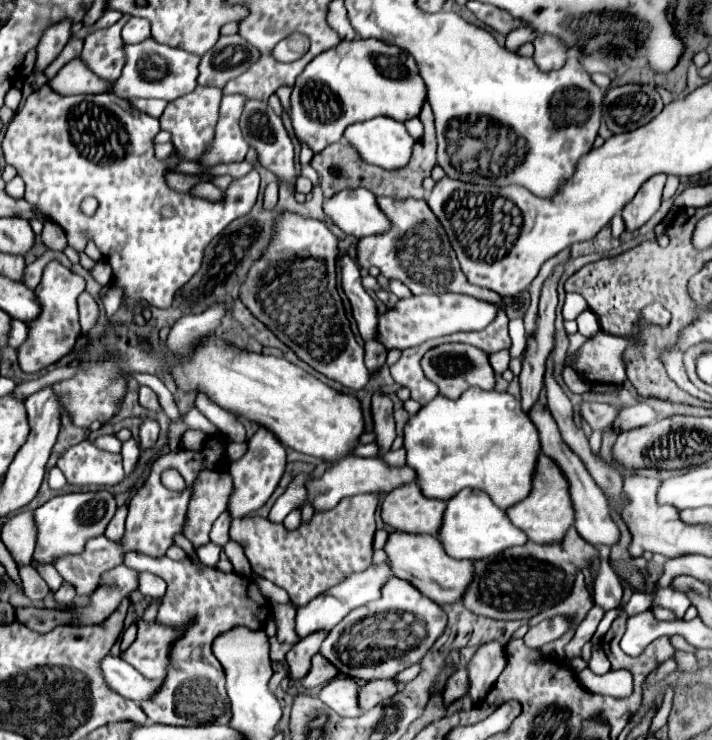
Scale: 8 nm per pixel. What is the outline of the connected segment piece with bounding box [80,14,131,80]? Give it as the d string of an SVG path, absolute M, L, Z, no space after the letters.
M124 14L110 28L96 30L84 38L84 50L80 58L88 64L92 72L98 72L100 78L116 80L116 76L120 76L120 68L124 66L124 42L120 38L120 28L123 28L130 18L130 15Z

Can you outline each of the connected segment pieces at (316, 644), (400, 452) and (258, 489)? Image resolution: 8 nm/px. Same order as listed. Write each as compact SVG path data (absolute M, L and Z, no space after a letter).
M314 632L290 648L290 652L286 654L286 662L290 668L290 676L294 680L300 680L308 674L310 660L320 650L320 644L324 638L326 638L326 632Z
M398 448L398 450L388 450L384 456L384 460L388 460L390 464L406 464L406 448Z
M258 426L256 434L248 440L248 452L230 464L230 474L234 478L234 492L232 492L232 502L228 504L228 512L232 514L232 518L244 518L248 514L252 514L254 510L262 508L264 502L272 496L272 492L276 490L282 474L286 468L286 448L284 444L274 436L274 432L270 432L268 428Z

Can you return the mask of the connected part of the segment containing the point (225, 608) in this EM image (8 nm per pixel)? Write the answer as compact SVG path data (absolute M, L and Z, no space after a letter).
M124 552L124 566L138 572L146 570L166 580L168 592L164 594L164 600L158 608L158 622L184 630L184 634L172 642L162 686L152 698L142 700L140 708L154 724L228 724L232 718L230 700L224 688L224 670L212 654L212 640L220 632L234 626L248 626L252 630L262 628L270 614L268 600L264 600L260 588L250 578L238 576L234 572L226 574L212 568L200 568L192 560L152 560L140 552Z

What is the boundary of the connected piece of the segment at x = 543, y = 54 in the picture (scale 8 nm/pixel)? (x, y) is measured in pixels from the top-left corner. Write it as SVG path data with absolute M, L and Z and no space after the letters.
M542 34L542 36L536 36L532 44L536 48L534 50L534 62L542 72L558 70L558 68L564 66L568 48L558 38Z

